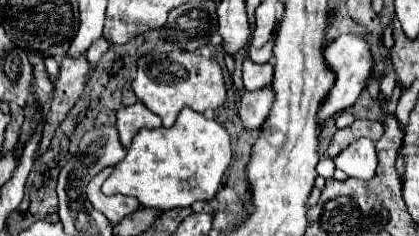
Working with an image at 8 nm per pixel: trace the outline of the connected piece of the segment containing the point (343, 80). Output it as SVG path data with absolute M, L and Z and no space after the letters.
M341 35L331 45L327 45L325 65L335 73L335 83L329 89L325 101L321 103L321 109L317 113L317 123L319 125L323 125L335 113L345 111L347 107L351 107L357 101L363 87L367 85L367 79L369 79L369 73L371 73L371 67L373 67L373 57L371 57L371 51L369 51L369 43L361 35Z

